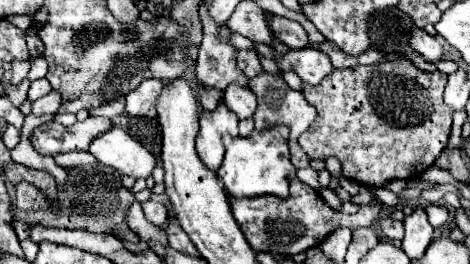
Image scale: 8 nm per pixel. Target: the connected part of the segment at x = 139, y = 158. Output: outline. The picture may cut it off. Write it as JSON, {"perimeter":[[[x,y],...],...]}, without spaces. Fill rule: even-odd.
{"perimeter":[[[118,124],[90,144],[90,154],[132,178],[148,178],[156,166],[156,158]]]}

